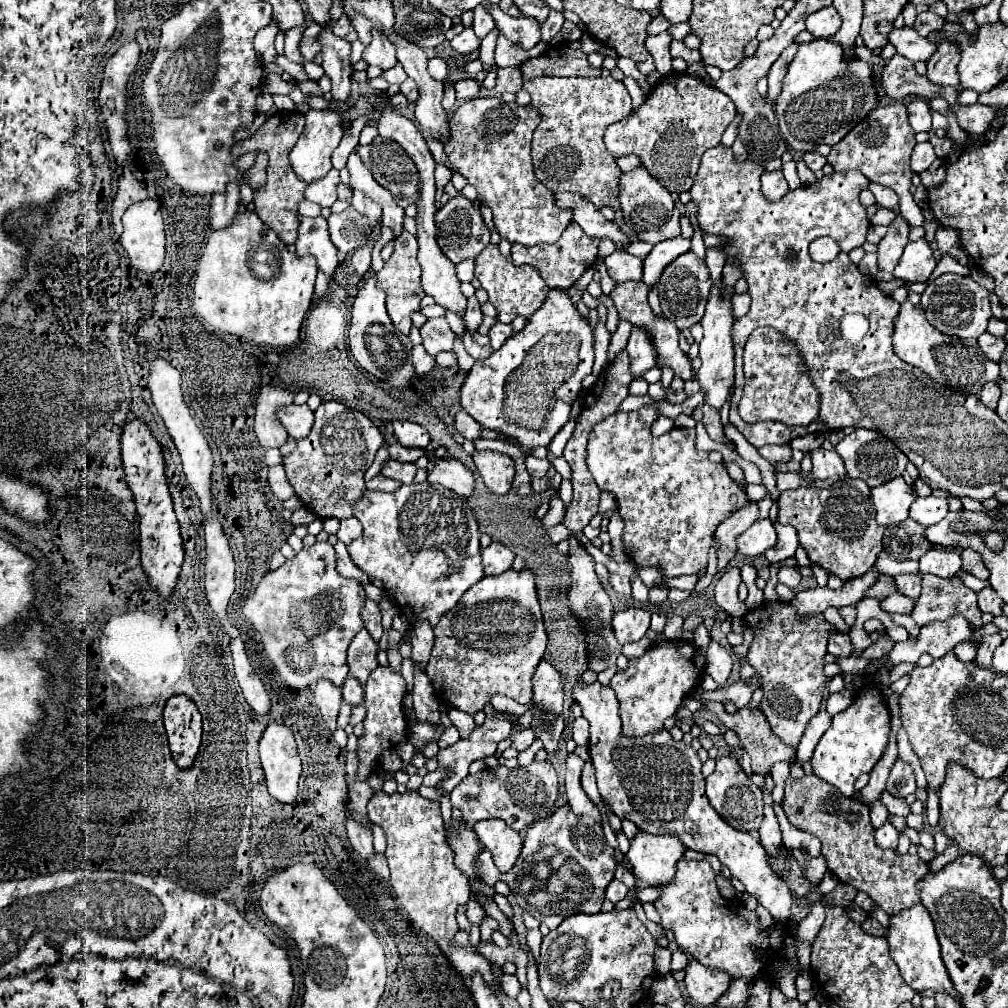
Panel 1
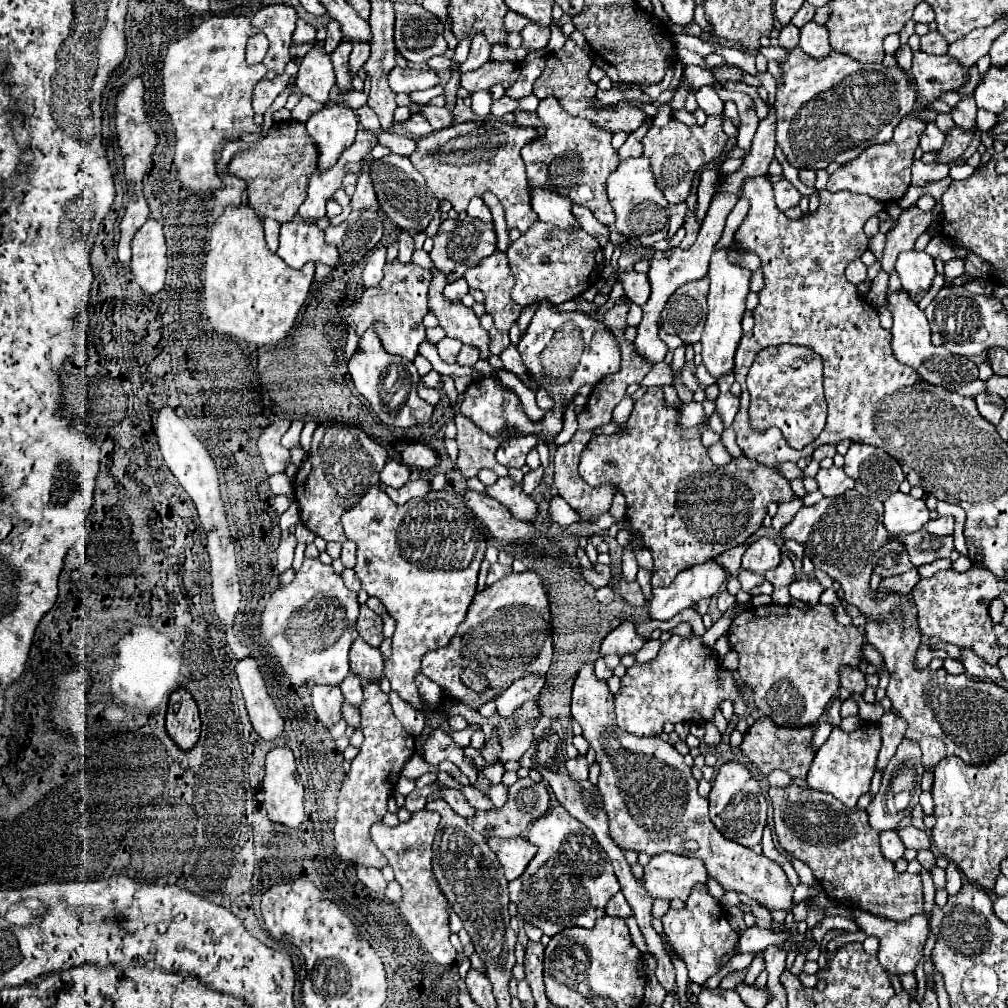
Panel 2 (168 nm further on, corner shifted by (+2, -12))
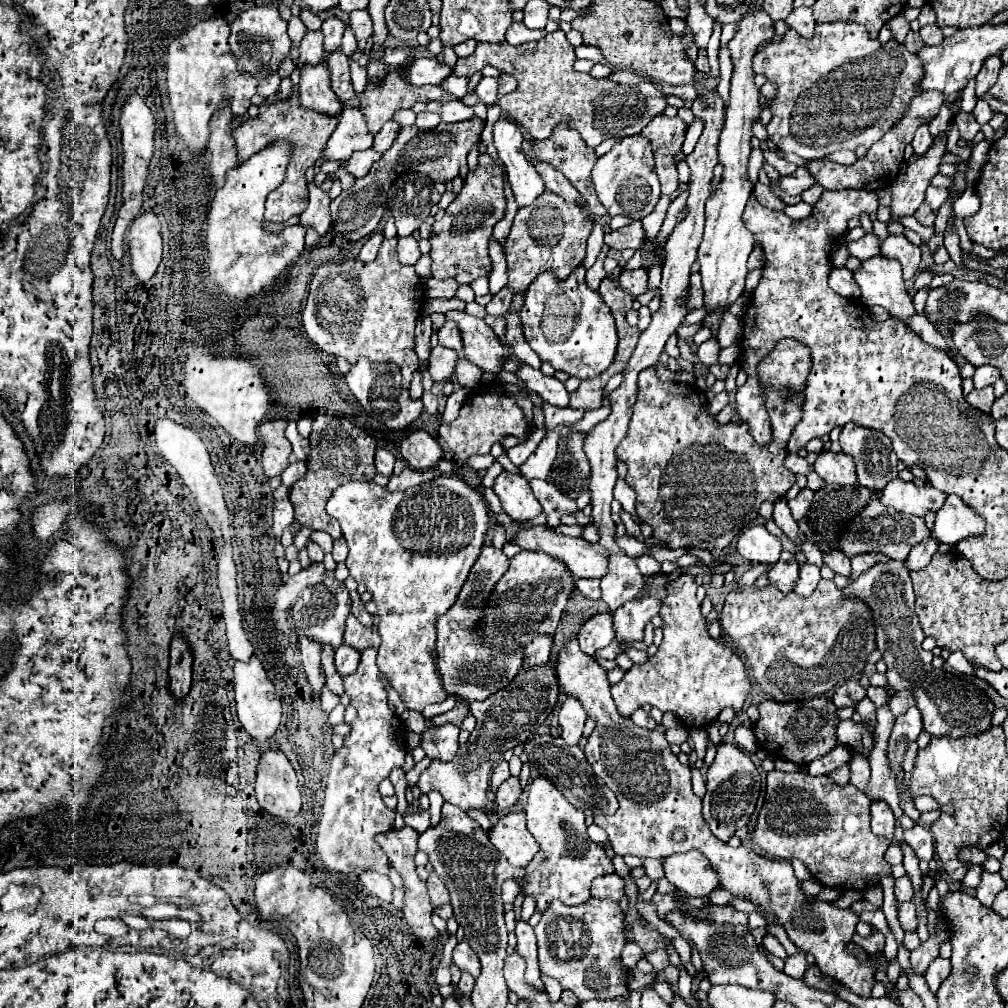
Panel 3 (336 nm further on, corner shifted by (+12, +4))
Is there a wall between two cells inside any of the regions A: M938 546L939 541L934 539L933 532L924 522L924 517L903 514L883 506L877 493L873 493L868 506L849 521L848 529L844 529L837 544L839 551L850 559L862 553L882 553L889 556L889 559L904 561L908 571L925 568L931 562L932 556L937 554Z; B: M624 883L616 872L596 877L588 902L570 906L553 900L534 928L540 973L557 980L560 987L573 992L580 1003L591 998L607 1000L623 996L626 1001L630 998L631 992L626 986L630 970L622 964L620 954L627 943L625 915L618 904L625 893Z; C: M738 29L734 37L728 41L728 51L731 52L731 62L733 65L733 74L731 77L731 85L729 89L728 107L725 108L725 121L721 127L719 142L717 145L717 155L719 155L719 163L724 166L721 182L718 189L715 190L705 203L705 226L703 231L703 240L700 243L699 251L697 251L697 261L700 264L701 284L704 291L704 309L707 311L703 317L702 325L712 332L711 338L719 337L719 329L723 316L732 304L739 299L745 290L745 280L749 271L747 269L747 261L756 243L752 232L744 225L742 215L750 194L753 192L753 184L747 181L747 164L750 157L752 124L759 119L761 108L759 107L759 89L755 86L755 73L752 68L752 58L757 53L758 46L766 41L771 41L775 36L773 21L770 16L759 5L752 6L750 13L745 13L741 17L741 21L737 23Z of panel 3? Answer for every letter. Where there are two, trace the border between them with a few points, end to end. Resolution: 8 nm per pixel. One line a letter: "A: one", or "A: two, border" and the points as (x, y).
A: two, border (932, 537), (927, 537), (916, 543), (902, 560)
B: two, border (591, 897), (607, 897), (618, 902)
C: one

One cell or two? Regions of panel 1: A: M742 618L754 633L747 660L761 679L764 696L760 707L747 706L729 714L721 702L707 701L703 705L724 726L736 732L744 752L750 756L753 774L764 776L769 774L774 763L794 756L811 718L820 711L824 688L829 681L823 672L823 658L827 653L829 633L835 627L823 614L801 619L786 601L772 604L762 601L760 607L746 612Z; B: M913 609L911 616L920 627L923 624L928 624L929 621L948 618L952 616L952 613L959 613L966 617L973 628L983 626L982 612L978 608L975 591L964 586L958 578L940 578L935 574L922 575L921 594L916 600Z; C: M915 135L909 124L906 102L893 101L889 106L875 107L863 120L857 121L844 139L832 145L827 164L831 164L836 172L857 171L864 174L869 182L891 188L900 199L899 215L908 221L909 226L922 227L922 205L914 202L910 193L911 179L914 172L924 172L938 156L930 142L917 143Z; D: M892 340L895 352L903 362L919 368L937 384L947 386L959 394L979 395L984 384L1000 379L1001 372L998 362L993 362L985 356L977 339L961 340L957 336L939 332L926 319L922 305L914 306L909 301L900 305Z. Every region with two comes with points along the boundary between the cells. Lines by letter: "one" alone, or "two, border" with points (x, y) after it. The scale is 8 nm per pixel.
A: two, border (759, 708), (771, 731), (794, 751)
B: one
C: two, border (917, 143), (912, 148), (909, 160), (909, 168), (912, 173)
D: one

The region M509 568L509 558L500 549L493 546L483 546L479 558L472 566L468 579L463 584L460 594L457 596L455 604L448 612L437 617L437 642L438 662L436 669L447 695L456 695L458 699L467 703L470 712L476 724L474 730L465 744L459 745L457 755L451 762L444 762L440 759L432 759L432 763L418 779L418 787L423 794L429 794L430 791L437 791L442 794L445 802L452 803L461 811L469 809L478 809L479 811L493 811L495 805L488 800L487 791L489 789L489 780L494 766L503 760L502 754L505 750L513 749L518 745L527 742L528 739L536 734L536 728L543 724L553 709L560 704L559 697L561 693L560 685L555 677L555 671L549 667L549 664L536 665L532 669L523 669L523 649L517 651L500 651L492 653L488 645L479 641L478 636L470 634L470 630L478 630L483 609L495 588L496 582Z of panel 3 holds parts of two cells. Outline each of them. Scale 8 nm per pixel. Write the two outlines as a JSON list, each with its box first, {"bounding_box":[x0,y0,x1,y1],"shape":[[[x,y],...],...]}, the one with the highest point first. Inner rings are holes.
[{"bounding_box":[436,546,523,703],"shape":[[[483,546],[479,558],[472,566],[468,579],[463,584],[455,604],[448,612],[437,617],[437,642],[438,662],[436,669],[447,695],[456,695],[464,703],[473,700],[482,701],[508,684],[512,683],[516,674],[523,669],[523,649],[517,651],[500,651],[492,653],[488,645],[479,641],[478,636],[470,634],[470,630],[478,630],[483,609],[495,588],[496,582],[509,568],[509,558],[500,549],[493,546]]]},{"bounding_box":[418,663,562,811],"shape":[[[546,663],[532,669],[522,669],[507,687],[482,701],[473,700],[468,705],[477,722],[468,741],[459,745],[457,755],[451,762],[432,759],[430,766],[418,779],[420,791],[428,795],[435,790],[442,794],[445,802],[454,804],[461,811],[474,808],[479,811],[493,811],[495,805],[488,800],[486,792],[494,766],[503,760],[502,754],[505,750],[522,745],[536,734],[536,728],[560,704],[560,694],[562,693],[555,671]]]}]

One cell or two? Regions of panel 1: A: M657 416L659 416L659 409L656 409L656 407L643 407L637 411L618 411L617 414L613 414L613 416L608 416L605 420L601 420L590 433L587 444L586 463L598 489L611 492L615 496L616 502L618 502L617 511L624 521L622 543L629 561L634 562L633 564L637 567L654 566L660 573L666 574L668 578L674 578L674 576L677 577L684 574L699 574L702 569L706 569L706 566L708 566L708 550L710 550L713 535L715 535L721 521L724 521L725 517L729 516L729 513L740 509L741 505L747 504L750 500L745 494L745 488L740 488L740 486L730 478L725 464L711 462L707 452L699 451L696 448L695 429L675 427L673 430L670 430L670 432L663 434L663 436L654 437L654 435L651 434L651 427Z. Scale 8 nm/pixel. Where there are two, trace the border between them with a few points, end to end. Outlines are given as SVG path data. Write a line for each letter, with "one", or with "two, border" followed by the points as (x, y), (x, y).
A: one

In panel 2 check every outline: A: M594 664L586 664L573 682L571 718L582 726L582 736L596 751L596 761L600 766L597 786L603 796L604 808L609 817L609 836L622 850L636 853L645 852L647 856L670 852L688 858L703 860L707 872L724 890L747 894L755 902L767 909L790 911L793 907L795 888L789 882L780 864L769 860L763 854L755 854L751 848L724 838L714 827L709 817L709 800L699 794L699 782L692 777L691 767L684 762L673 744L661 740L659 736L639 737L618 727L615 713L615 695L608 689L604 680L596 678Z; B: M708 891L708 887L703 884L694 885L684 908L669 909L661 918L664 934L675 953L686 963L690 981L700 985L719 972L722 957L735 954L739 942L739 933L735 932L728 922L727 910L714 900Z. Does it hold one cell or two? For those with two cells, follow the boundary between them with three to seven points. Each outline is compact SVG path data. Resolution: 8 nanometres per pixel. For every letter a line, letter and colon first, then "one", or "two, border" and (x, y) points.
A: one
B: one

